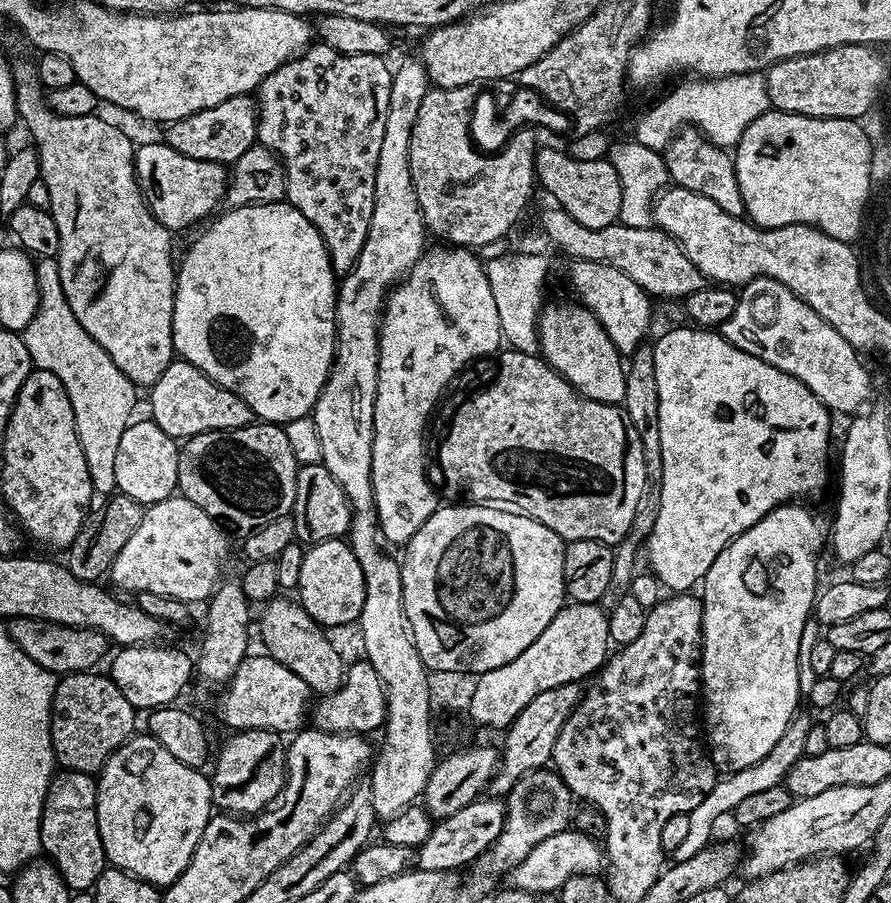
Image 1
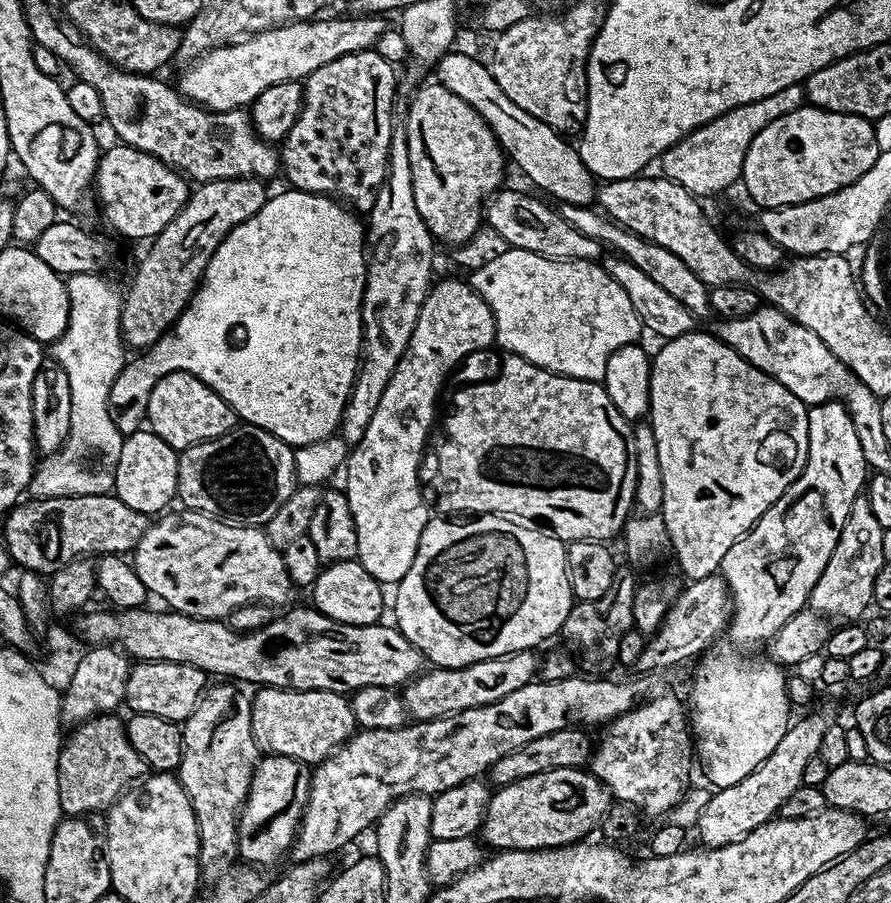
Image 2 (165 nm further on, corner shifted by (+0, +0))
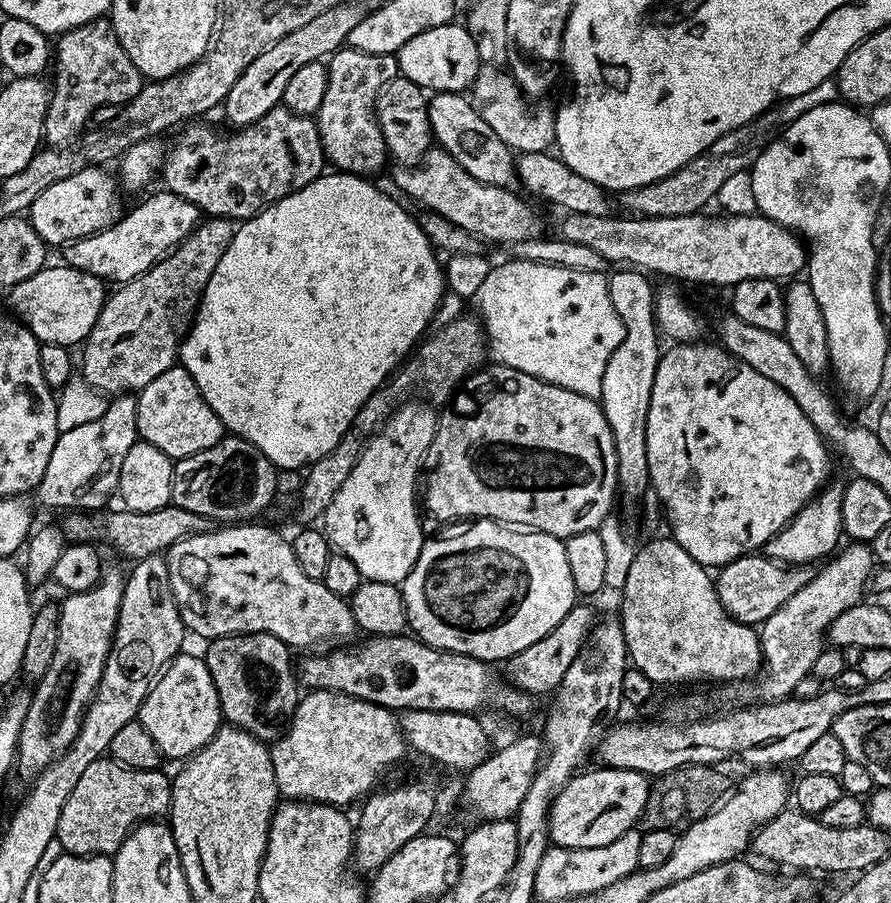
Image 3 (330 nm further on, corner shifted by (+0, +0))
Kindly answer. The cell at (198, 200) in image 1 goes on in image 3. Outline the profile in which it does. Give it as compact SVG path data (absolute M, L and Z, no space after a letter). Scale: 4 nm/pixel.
M104 166L83 168L78 174L70 174L70 178L62 178L62 182L54 182L54 186L42 190L42 194L34 198L26 216L48 246L71 244L73 240L101 232L121 219L121 189L117 177L113 173L111 176L108 170Z

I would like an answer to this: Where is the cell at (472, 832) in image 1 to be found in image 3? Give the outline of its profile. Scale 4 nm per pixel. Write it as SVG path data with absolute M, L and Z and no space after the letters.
M596 766L593 772L581 771L572 777L571 782L554 798L548 811L548 839L558 847L596 847L609 845L626 831L637 827L638 821L644 815L646 798L650 787L649 777L634 770L621 768L606 768Z

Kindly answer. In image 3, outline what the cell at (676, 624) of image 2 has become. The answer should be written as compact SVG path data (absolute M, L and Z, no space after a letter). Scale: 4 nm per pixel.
M749 554L723 565L718 575L714 580L717 596L728 614L740 623L759 626L778 606L790 602L790 598L812 580L814 572L808 566L782 564L767 554Z

